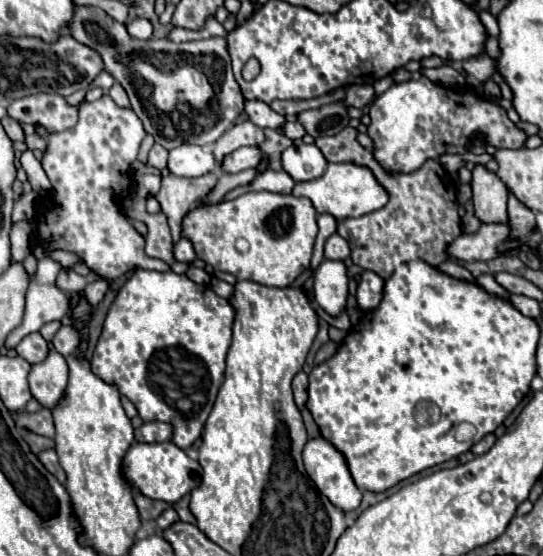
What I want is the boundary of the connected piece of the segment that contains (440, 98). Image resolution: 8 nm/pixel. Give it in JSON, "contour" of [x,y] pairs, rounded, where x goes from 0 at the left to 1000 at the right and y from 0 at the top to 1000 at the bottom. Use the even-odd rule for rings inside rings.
{"contour":[[[786,137],[772,144],[724,151],[702,169],[680,198],[683,227],[680,245],[691,255],[687,281],[713,309],[761,309],[783,288],[808,284],[812,277],[856,277],[867,252],[886,237],[912,266],[963,266],[967,241],[948,230],[930,198],[904,180],[886,180],[878,165],[845,162],[831,165],[820,155],[794,147]]]}

